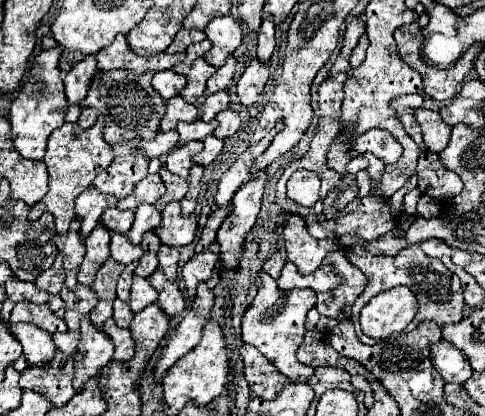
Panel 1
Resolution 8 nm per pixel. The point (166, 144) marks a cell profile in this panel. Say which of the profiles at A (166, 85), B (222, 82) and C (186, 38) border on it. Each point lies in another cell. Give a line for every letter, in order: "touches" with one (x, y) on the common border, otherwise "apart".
A: apart
B: apart
C: apart

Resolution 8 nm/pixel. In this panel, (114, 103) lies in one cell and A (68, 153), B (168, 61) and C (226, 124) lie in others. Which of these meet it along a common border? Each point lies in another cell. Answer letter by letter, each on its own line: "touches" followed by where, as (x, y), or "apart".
A: touches (93, 124)
B: touches (126, 69)
C: apart

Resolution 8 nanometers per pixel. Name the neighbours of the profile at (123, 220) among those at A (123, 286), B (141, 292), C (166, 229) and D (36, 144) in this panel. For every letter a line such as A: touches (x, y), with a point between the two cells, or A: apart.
A: apart
B: apart
C: apart
D: apart

